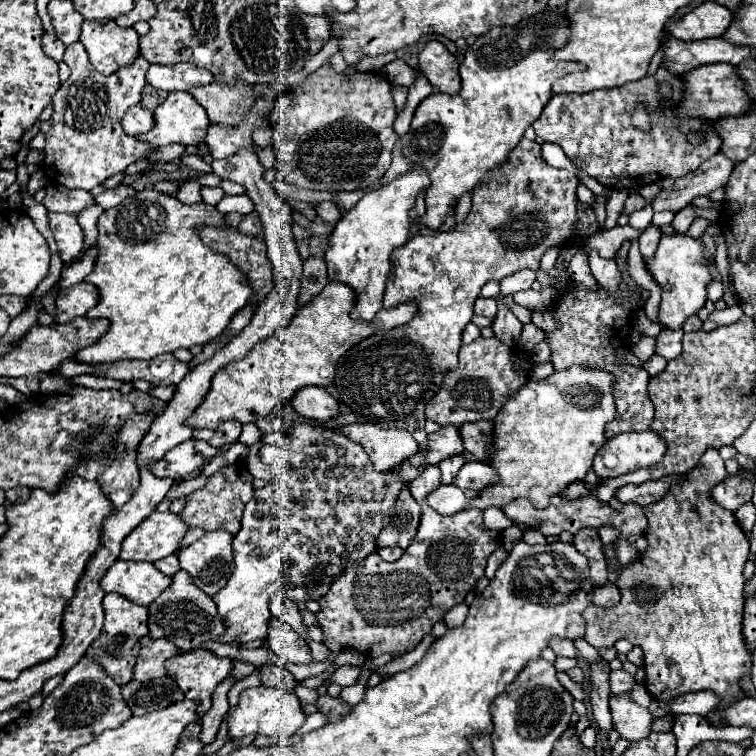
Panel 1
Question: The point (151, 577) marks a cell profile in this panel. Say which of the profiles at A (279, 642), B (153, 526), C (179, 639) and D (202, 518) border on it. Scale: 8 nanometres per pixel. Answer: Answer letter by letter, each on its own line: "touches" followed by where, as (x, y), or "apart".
A: apart
B: touches (136, 560)
C: touches (161, 592)
D: apart

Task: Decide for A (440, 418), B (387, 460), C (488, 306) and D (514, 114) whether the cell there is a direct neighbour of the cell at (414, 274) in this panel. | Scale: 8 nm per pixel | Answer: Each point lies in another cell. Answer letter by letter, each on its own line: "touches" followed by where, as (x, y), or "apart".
A: touches (442, 381)
B: touches (393, 428)
C: touches (474, 303)
D: touches (497, 166)

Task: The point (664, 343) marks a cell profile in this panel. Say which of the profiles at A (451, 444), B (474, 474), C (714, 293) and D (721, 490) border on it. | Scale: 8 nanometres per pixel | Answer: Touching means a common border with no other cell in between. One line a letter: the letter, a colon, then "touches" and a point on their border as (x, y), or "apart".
A: apart
B: apart
C: apart
D: apart

